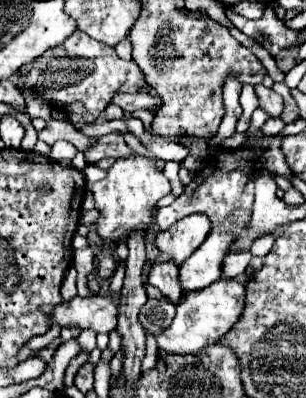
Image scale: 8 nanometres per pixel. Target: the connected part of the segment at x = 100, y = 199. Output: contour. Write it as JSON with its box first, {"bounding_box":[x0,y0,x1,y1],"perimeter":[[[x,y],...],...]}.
{"bounding_box":[89,154,171,242],"perimeter":[[[133,154],[127,158],[117,158],[107,170],[107,176],[95,184],[89,184],[89,190],[93,192],[95,208],[101,212],[97,220],[99,236],[103,240],[117,242],[119,238],[127,238],[135,228],[149,228],[155,204],[171,192],[171,182],[165,178],[155,158]]]}

